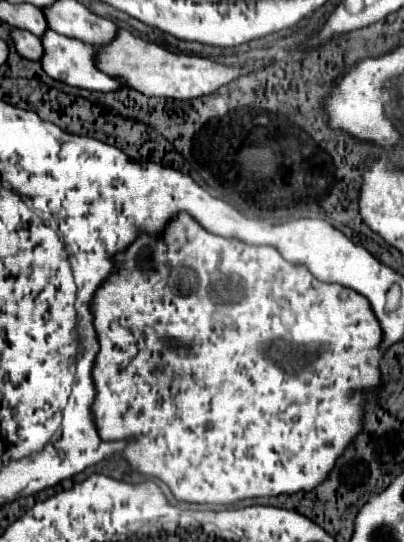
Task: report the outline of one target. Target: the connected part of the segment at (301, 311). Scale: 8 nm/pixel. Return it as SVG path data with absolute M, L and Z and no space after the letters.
M181 213L179 217L169 221L161 239L139 235L137 241L117 257L117 265L119 273L109 277L99 287L93 301L95 329L101 345L101 351L97 355L101 357L101 373L95 373L93 369L93 381L97 387L93 413L101 439L129 439L131 445L127 445L123 457L129 461L133 471L161 479L169 485L169 489L179 501L187 503L229 505L249 497L271 497L279 493L311 491L315 485L319 485L333 469L335 459L361 431L363 409L355 411L357 405L353 405L349 399L351 389L373 389L377 387L377 381L381 381L381 375L377 371L377 361L383 355L377 349L377 343L381 341L381 329L375 315L369 311L369 301L349 287L317 281L305 267L285 261L273 247L245 245L237 239L217 237L205 231L187 213Z

